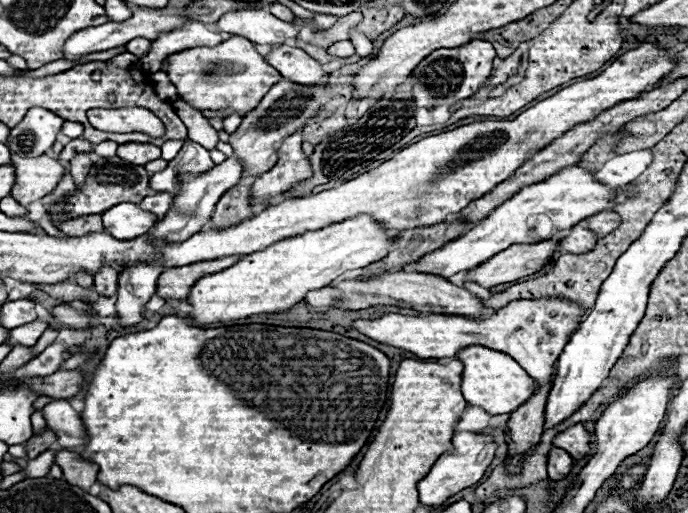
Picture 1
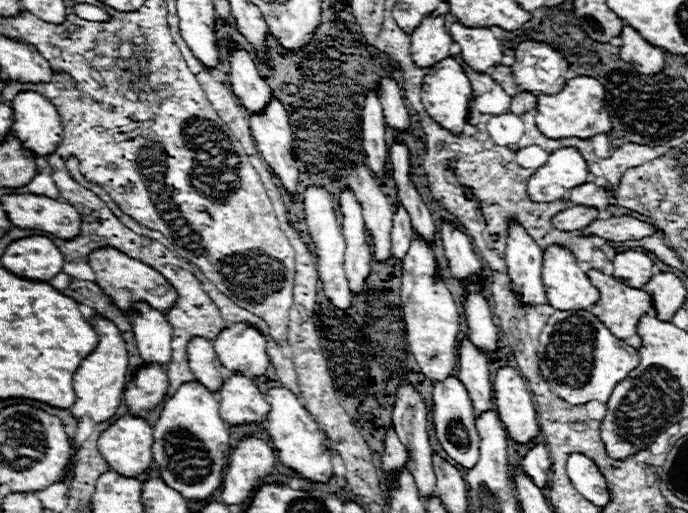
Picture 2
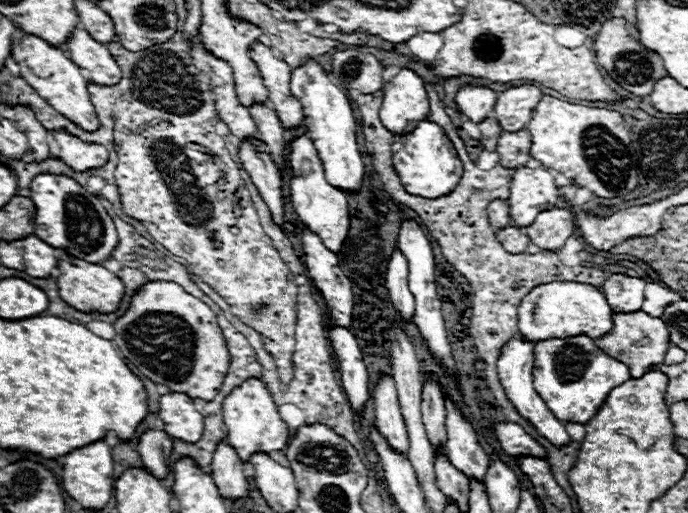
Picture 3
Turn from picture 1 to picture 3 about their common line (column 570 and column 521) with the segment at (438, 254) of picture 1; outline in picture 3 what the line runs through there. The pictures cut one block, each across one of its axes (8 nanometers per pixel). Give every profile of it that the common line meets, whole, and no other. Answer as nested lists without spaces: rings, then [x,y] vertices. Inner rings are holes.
[[[518,168],[510,186],[510,218],[518,228],[530,226],[544,210],[552,210],[558,202],[558,186],[546,168]]]

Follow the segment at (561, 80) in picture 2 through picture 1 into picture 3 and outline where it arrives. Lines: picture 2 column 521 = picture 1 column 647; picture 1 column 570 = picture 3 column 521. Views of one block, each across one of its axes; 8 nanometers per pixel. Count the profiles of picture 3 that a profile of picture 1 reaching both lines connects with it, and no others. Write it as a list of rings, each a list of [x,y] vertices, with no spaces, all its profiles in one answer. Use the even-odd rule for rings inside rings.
[[[530,84],[508,88],[498,94],[494,106],[494,118],[500,122],[502,130],[518,132],[526,128],[526,124],[530,122],[530,110],[536,108],[540,98],[542,92]]]

